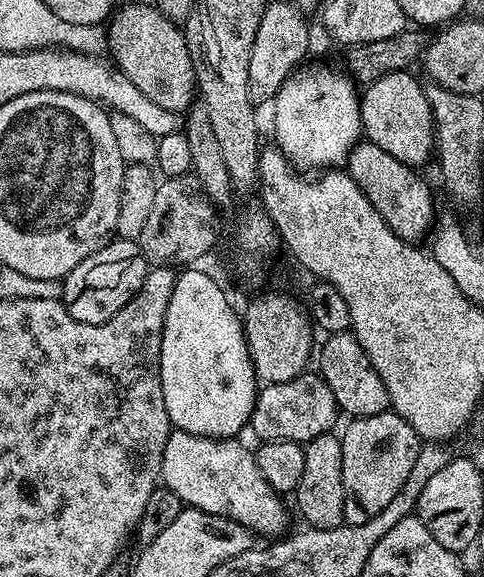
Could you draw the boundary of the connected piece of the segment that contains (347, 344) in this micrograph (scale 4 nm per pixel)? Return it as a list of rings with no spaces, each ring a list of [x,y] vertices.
[[[344,331],[329,335],[324,345],[319,345],[318,360],[320,356],[319,375],[324,377],[326,386],[336,399],[336,407],[345,417],[373,416],[389,411],[388,390],[378,370],[370,362],[366,350],[352,335],[351,331]]]

